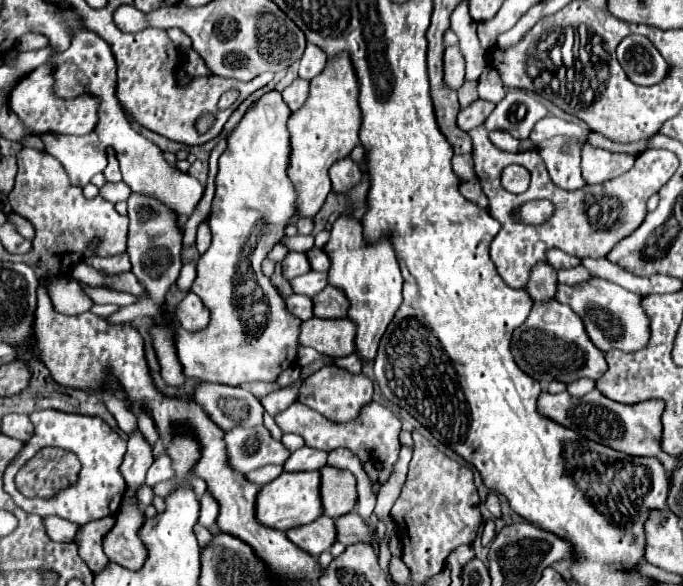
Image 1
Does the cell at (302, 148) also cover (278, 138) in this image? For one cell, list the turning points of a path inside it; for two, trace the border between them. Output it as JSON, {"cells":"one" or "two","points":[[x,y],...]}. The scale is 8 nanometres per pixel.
{"cells":"two","points":[[292,112],[287,123],[292,149],[290,152],[288,176],[294,183],[298,193],[298,218]]}

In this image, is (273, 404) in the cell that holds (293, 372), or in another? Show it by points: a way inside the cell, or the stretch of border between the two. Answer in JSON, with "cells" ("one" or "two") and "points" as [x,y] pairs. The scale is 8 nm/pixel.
{"cells":"two","points":[[277,388],[293,386],[300,379]]}

